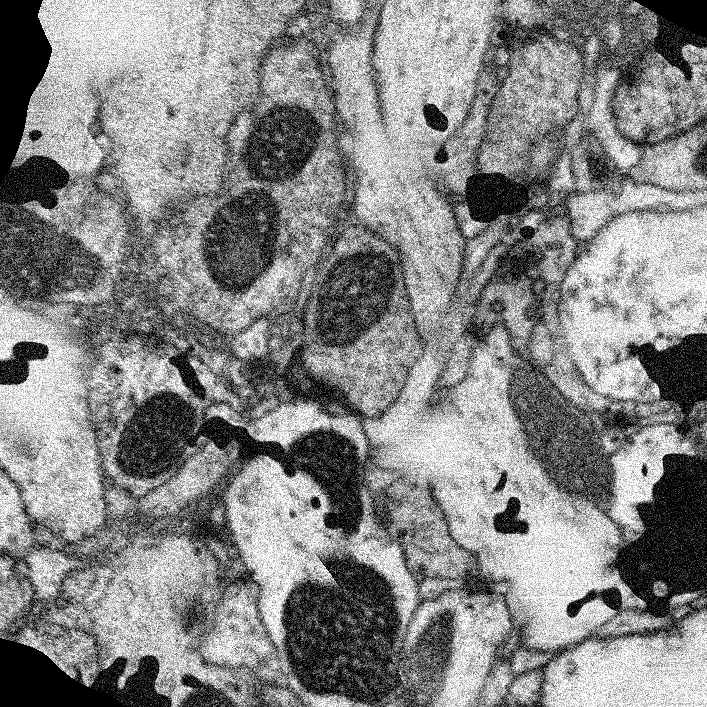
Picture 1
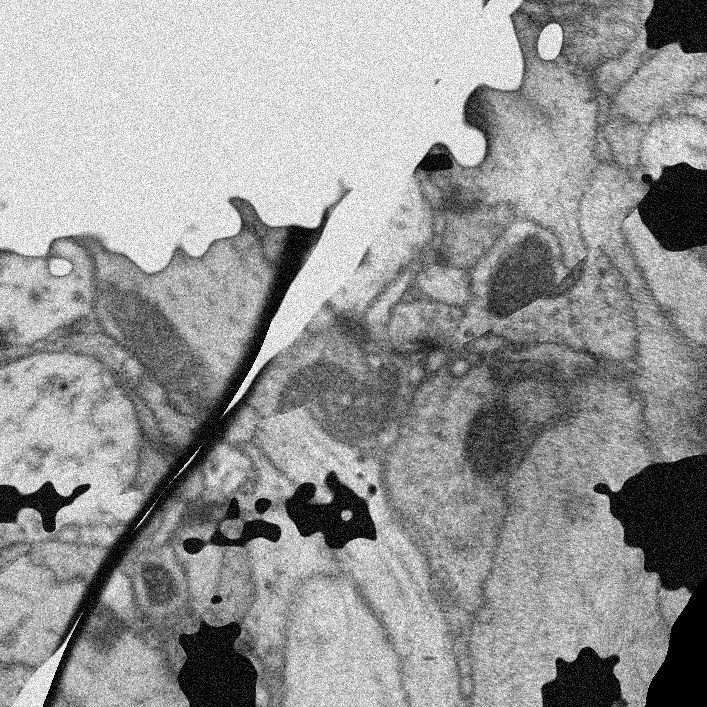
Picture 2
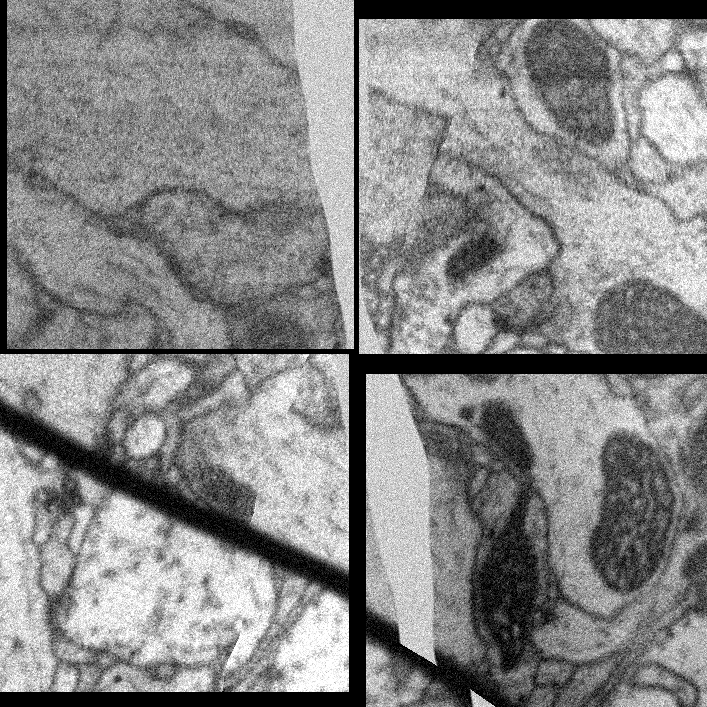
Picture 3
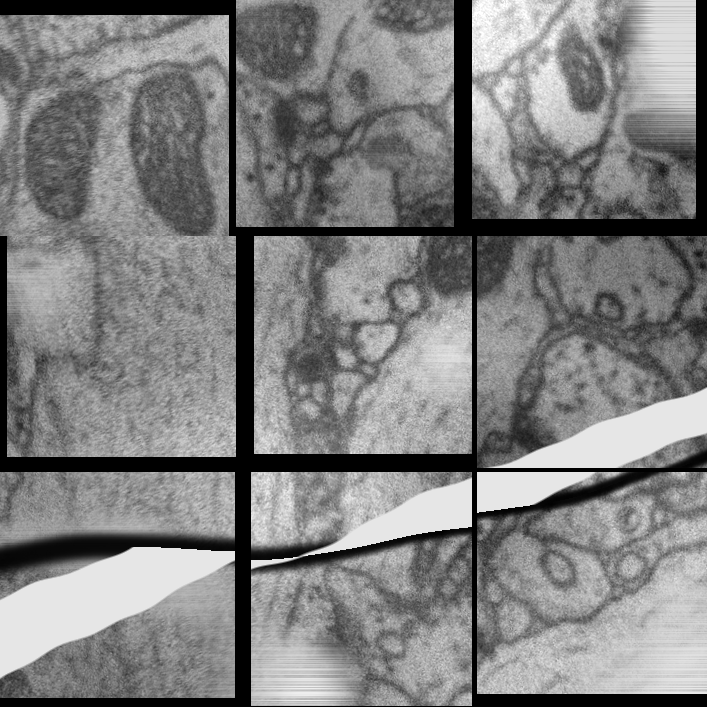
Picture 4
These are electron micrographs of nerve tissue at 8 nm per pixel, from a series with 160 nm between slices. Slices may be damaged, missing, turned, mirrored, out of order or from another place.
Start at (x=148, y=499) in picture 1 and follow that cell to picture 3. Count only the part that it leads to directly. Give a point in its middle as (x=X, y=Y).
(x=517, y=307)

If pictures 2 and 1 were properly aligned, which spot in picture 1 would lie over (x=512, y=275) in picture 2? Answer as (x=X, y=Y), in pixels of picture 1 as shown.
(x=176, y=434)

